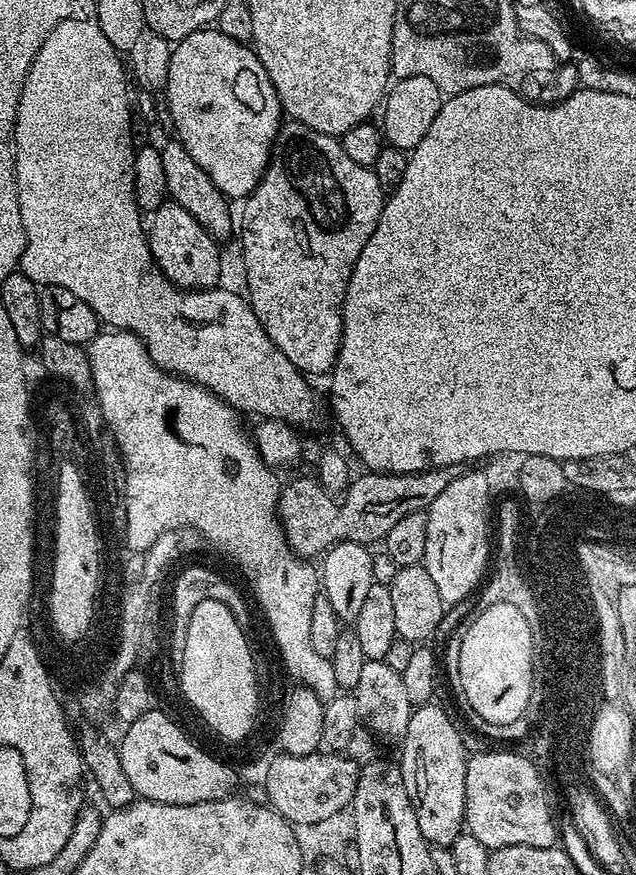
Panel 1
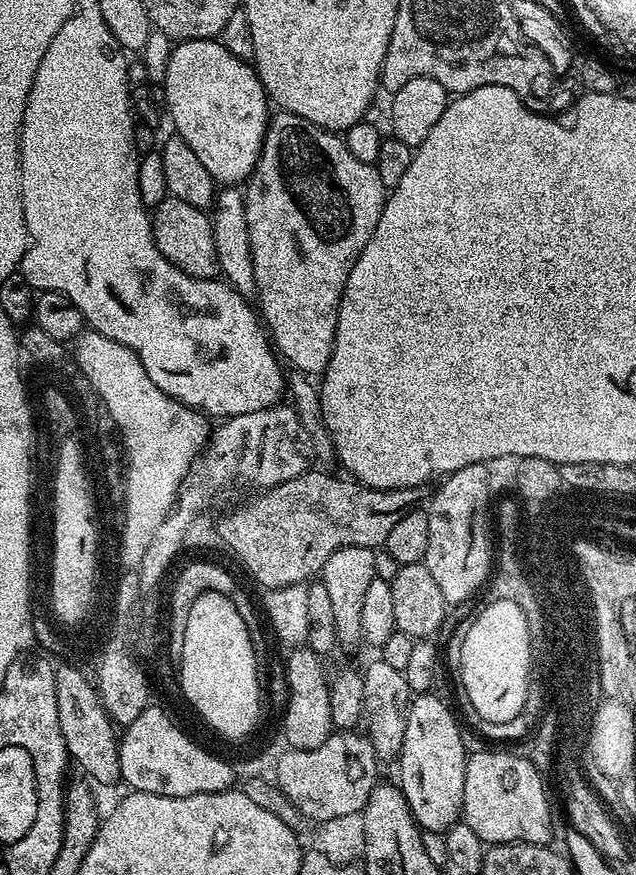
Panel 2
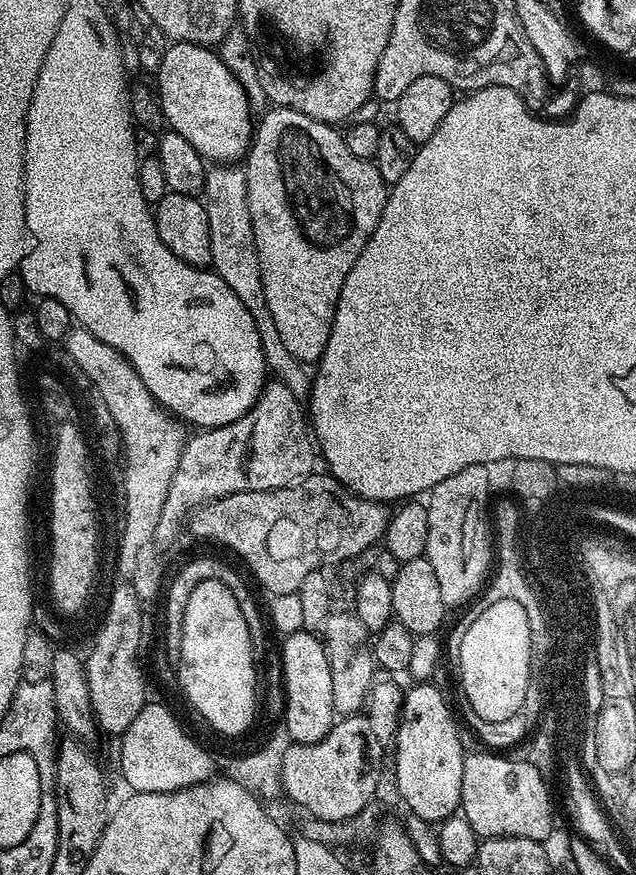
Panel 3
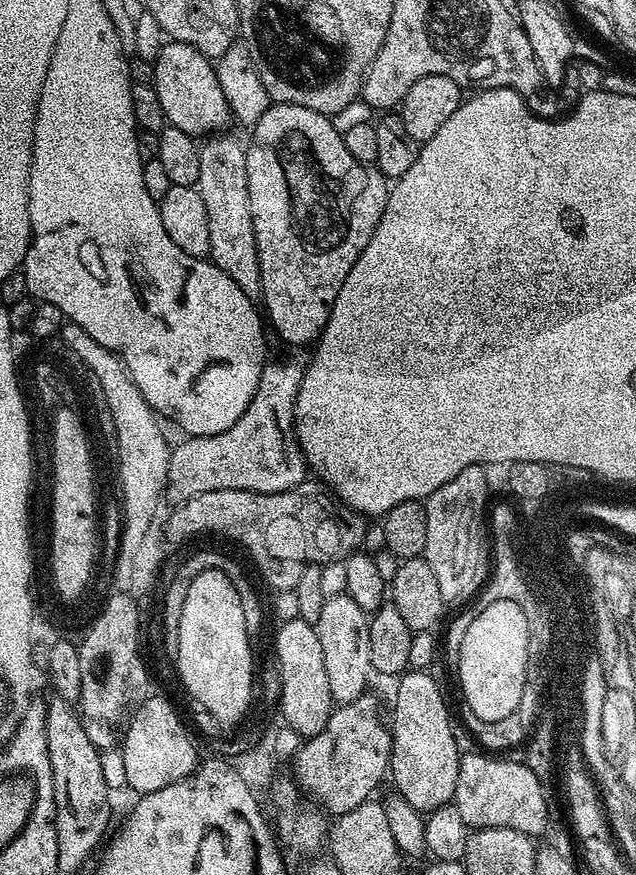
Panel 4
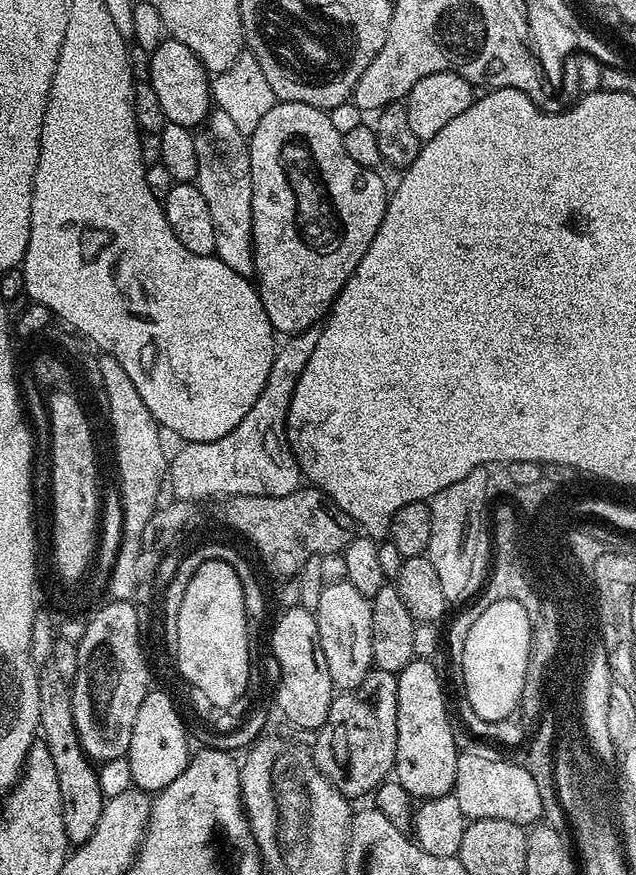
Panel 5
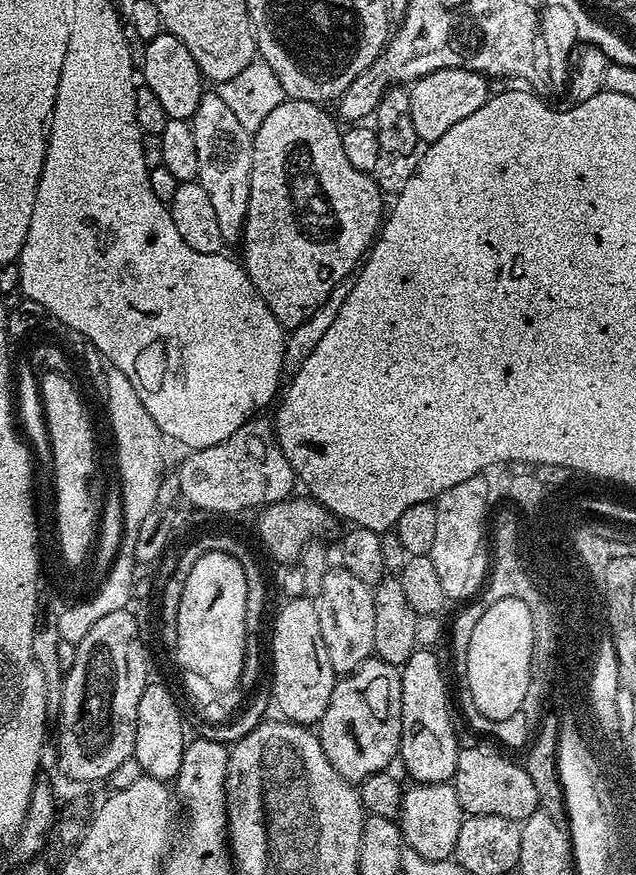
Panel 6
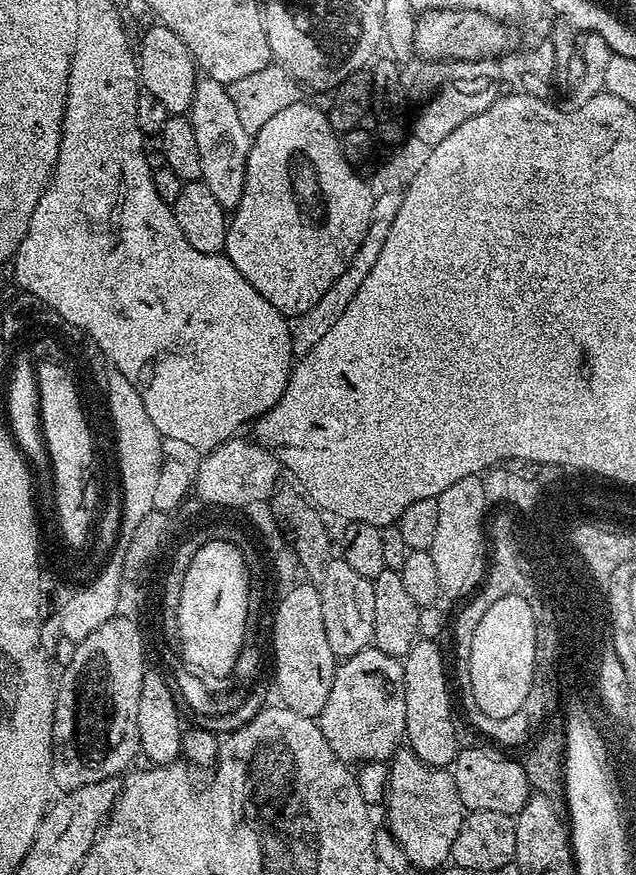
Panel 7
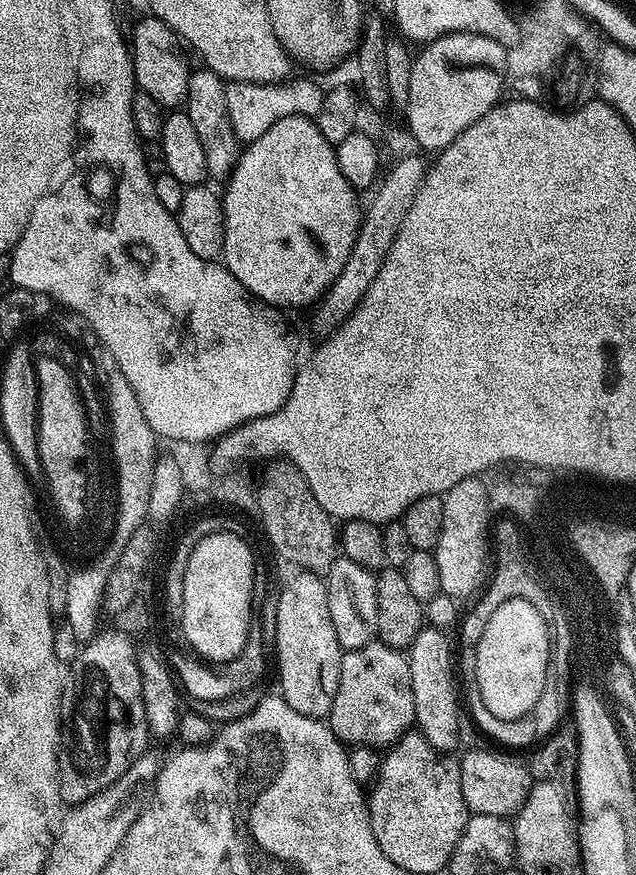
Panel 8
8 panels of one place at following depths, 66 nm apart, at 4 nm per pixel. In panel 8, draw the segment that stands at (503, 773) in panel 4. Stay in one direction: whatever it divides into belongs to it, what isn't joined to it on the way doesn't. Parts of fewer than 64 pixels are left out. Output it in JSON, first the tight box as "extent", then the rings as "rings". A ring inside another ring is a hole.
{"extent":[459,748,534,817],"rings":[[[476,748],[465,756],[459,757],[460,777],[462,778],[462,798],[466,802],[469,813],[481,816],[515,817],[521,806],[526,802],[534,783],[529,765],[515,760],[515,755],[504,750],[491,752],[488,748]]]}

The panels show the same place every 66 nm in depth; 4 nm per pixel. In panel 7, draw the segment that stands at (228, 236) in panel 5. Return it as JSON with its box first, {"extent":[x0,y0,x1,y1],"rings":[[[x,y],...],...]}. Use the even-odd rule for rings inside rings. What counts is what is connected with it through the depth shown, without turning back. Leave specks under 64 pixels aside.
{"extent":[186,79,253,210],"rings":[[[197,79],[192,107],[186,115],[194,126],[194,139],[198,141],[198,158],[202,162],[200,179],[210,186],[210,194],[214,194],[218,206],[226,210],[236,209],[246,182],[246,162],[252,149],[253,133],[243,128],[234,101],[222,82]]]}

